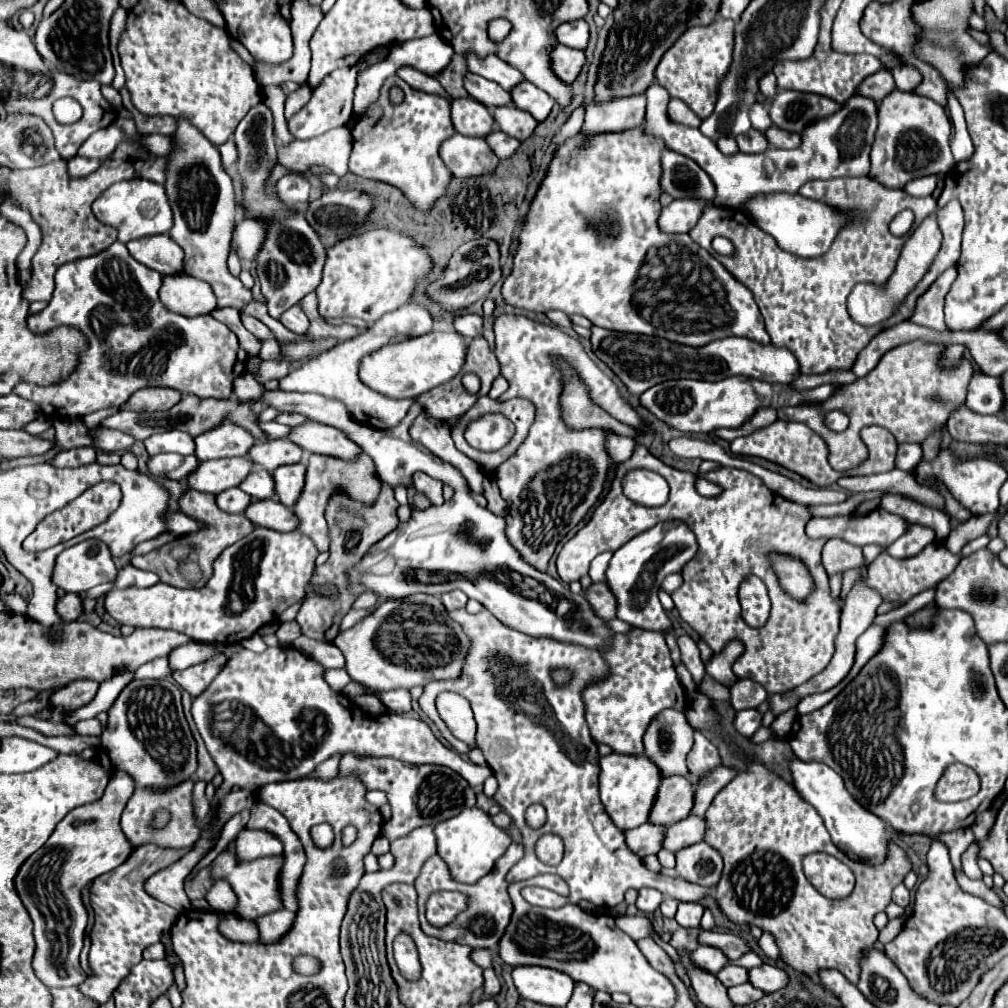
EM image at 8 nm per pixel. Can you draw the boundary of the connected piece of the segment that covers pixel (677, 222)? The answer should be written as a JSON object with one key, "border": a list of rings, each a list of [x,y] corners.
{"border":[[[680,199],[680,201],[672,201],[668,207],[662,209],[660,219],[658,219],[658,227],[662,233],[688,233],[702,209],[706,207],[706,203],[698,201],[698,199]]]}

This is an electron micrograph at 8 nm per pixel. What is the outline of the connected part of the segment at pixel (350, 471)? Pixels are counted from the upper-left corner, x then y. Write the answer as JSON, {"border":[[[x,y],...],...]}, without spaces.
{"border":[[[362,453],[356,463],[344,463],[340,459],[324,457],[324,455],[310,455],[302,495],[298,497],[298,503],[294,503],[294,507],[292,507],[292,511],[294,511],[294,515],[298,519],[296,529],[300,533],[304,533],[306,537],[310,537],[320,553],[328,551],[330,541],[328,541],[328,529],[326,529],[326,519],[324,519],[324,507],[326,507],[326,501],[328,501],[332,489],[340,489],[342,493],[346,493],[348,497],[352,497],[356,501],[374,503],[378,493],[380,493],[378,483],[380,481],[378,481],[378,475],[376,475],[376,467],[374,467],[372,459],[366,453]]]}

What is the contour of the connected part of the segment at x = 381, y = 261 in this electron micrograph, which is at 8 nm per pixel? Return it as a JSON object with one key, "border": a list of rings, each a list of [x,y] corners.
{"border":[[[388,227],[344,237],[326,247],[324,277],[316,289],[318,313],[322,317],[356,317],[374,323],[384,313],[408,303],[432,269],[434,261],[426,247]]]}

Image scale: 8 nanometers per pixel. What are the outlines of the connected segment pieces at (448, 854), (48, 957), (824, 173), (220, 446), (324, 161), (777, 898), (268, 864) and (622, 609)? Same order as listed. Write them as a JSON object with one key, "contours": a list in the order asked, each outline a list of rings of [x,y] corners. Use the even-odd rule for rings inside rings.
{"contours":[[[[478,807],[466,809],[460,815],[446,819],[434,827],[436,835],[436,845],[438,845],[438,855],[444,859],[448,865],[448,871],[454,881],[458,883],[476,883],[480,877],[490,873],[494,867],[494,861],[508,849],[512,843],[512,837],[506,829],[498,829],[492,821],[490,815],[480,811]],[[464,853],[464,855],[462,855]],[[466,859],[468,861],[466,861]]],[[[114,771],[104,795],[90,805],[82,805],[78,809],[72,809],[56,825],[50,839],[38,851],[34,851],[34,855],[30,855],[26,859],[26,863],[20,867],[20,871],[14,879],[16,891],[18,891],[24,907],[28,909],[28,913],[34,921],[36,951],[34,951],[32,967],[34,967],[36,977],[46,987],[70,987],[70,985],[82,983],[86,979],[86,973],[78,961],[78,955],[82,949],[82,937],[84,937],[84,929],[86,929],[86,921],[88,921],[86,907],[82,905],[82,889],[84,889],[84,885],[90,885],[94,877],[116,869],[118,865],[122,865],[130,857],[132,845],[128,843],[126,835],[120,829],[120,815],[122,815],[128,799],[132,797],[134,789],[136,789],[134,779],[130,779],[130,775],[126,771]]],[[[652,85],[646,91],[648,115],[644,119],[644,129],[648,135],[664,139],[666,149],[690,157],[696,161],[716,185],[718,207],[740,207],[744,201],[752,199],[756,193],[786,191],[796,193],[800,185],[812,179],[832,179],[832,177],[862,177],[870,173],[870,147],[874,145],[874,131],[878,129],[878,103],[870,97],[854,95],[842,105],[836,115],[818,119],[802,131],[802,145],[794,151],[764,151],[758,155],[724,155],[718,151],[714,141],[705,137],[698,129],[672,123],[666,111],[668,93],[660,85]]],[[[224,421],[220,427],[198,435],[194,441],[196,441],[194,455],[200,461],[240,457],[240,455],[246,455],[246,451],[254,445],[252,435],[230,421]]],[[[336,127],[314,139],[294,141],[288,147],[278,147],[278,159],[290,171],[308,171],[312,165],[322,165],[342,177],[348,173],[350,147],[350,129]]],[[[752,763],[748,771],[738,773],[736,779],[732,779],[712,801],[712,805],[706,811],[706,831],[704,841],[710,843],[724,859],[724,871],[722,879],[716,885],[716,903],[724,917],[736,925],[756,925],[766,933],[772,933],[776,939],[776,945],[780,949],[780,959],[796,969],[798,973],[806,977],[814,977],[820,983],[818,973],[822,969],[836,969],[852,985],[858,985],[858,973],[860,973],[860,961],[866,959],[866,953],[874,947],[878,939],[878,929],[874,927],[872,919],[876,913],[884,911],[890,903],[892,889],[902,883],[906,873],[912,869],[910,859],[906,853],[890,843],[888,857],[884,865],[872,867],[862,865],[852,859],[848,859],[840,849],[834,847],[830,841],[830,835],[822,823],[822,817],[794,791],[792,785],[784,783],[778,775],[770,773],[764,765]],[[812,851],[826,851],[846,863],[852,873],[856,875],[856,887],[852,895],[840,901],[826,899],[820,895],[812,883],[800,875],[800,861],[804,855]]],[[[230,841],[228,847],[224,851],[220,851],[218,857],[208,865],[208,869],[210,869],[210,877],[214,881],[228,881],[228,885],[232,887],[232,891],[238,899],[232,913],[256,925],[256,919],[260,919],[272,911],[284,909],[282,897],[280,897],[280,879],[278,879],[282,863],[284,863],[282,855],[262,857],[262,859],[254,859],[254,861],[240,861],[236,857],[236,841]]],[[[666,521],[658,523],[652,529],[636,535],[624,547],[620,547],[606,571],[606,583],[610,585],[612,595],[616,597],[616,617],[650,631],[670,633],[672,621],[668,619],[664,607],[658,601],[658,589],[666,575],[680,573],[684,563],[694,559],[698,553],[698,543],[694,533],[682,521]]]]}

